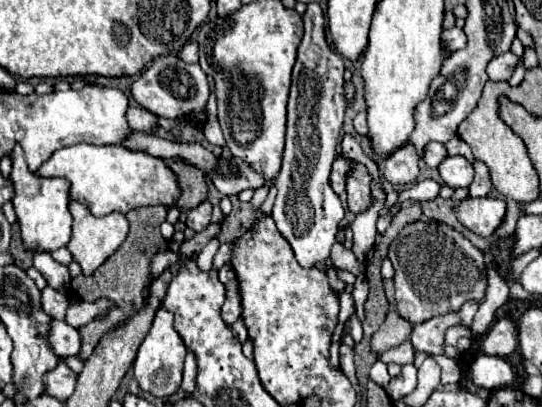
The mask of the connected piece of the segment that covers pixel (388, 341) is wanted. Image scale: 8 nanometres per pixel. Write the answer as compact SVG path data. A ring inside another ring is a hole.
M385 279L383 287L385 287L385 293L387 293L387 299L389 299L389 313L387 313L387 319L383 321L383 325L377 329L377 333L369 341L371 349L377 355L381 355L383 351L387 351L391 347L397 347L399 343L407 341L409 335L411 335L411 323L405 321L403 317L399 317L397 307L395 307L393 279Z

